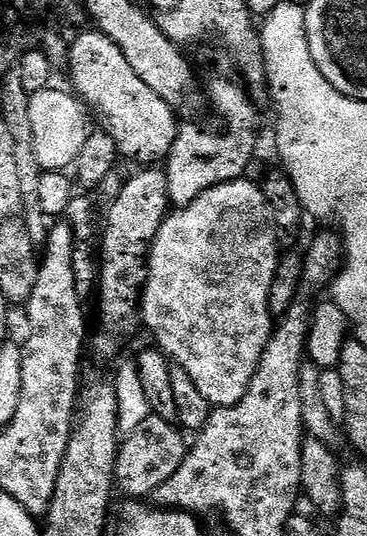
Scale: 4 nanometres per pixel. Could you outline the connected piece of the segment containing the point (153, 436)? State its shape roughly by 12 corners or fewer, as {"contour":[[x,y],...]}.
{"contour":[[155,413],[124,435],[116,489],[152,496],[187,453],[174,423]]}

